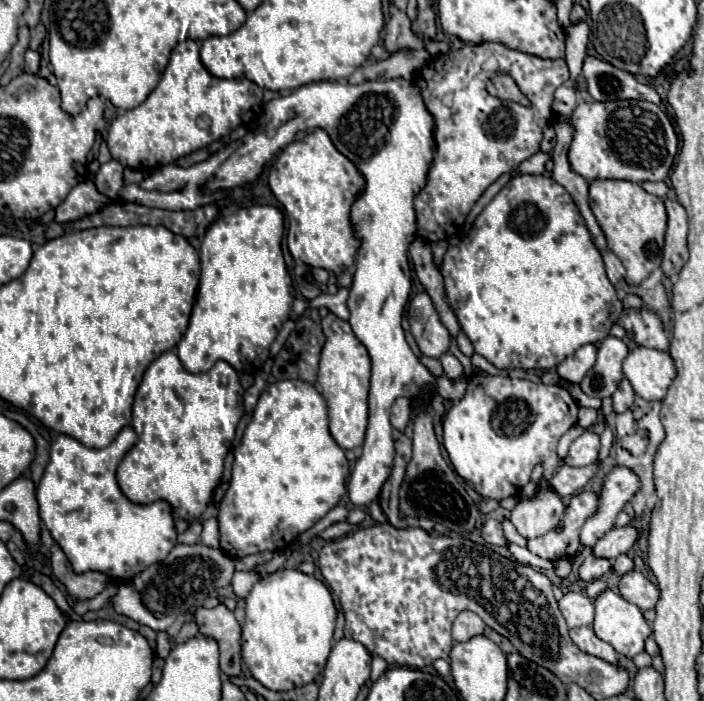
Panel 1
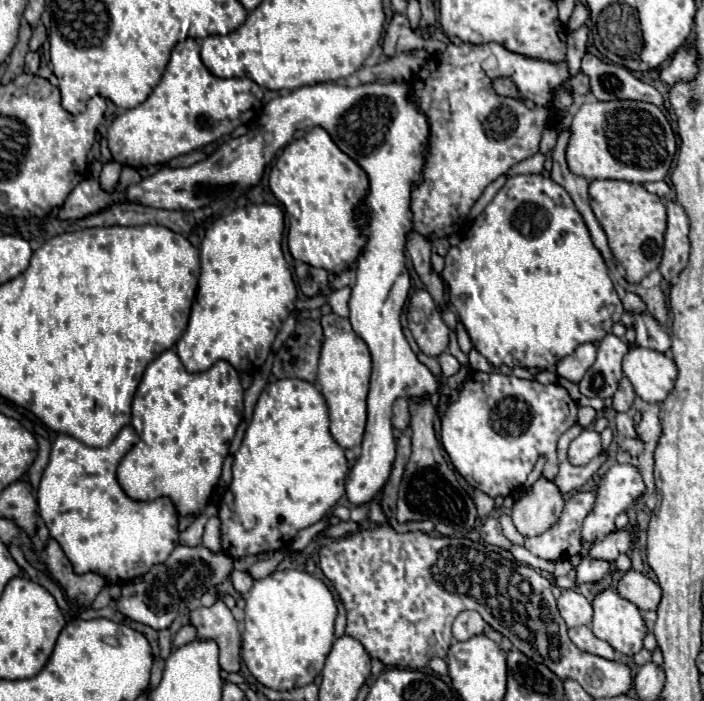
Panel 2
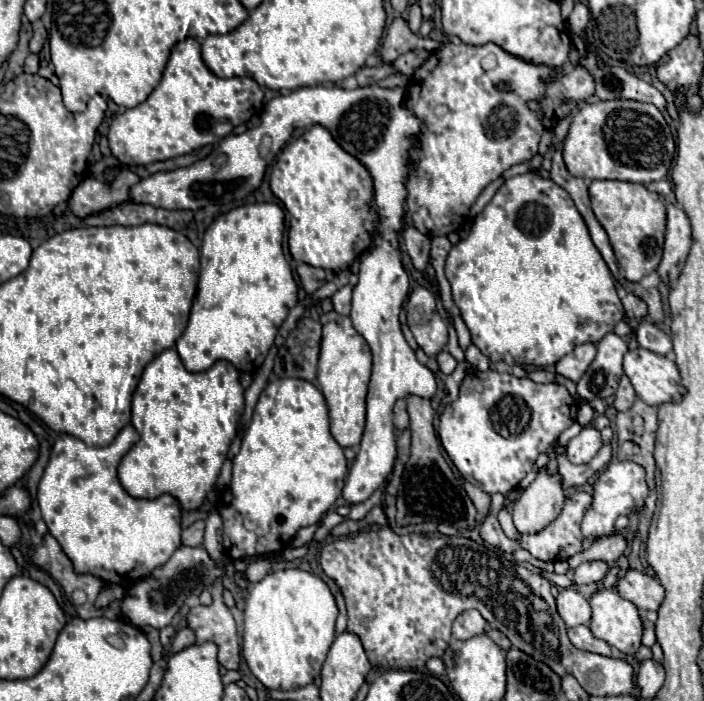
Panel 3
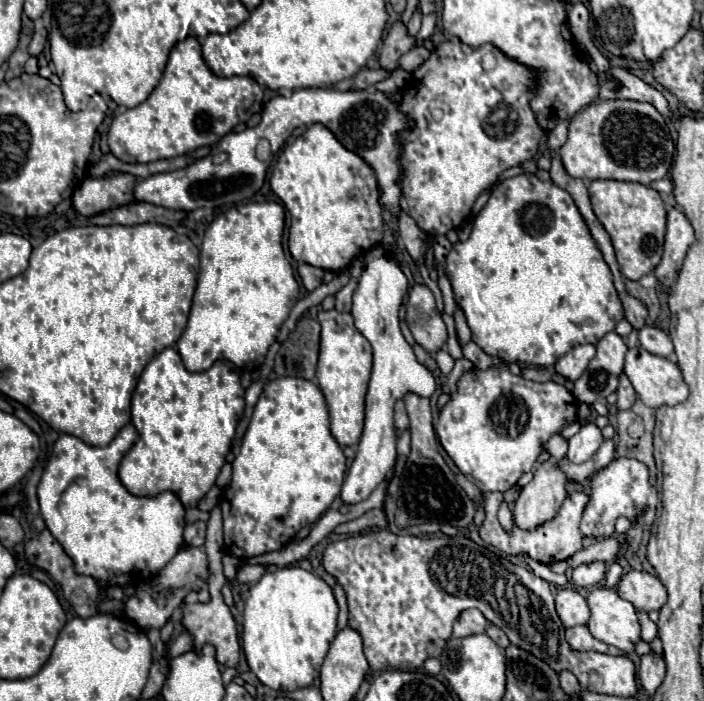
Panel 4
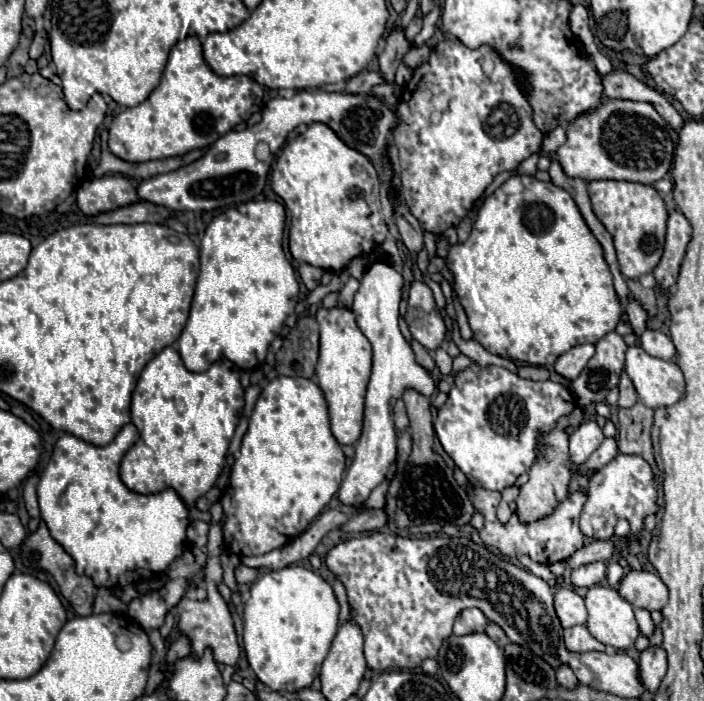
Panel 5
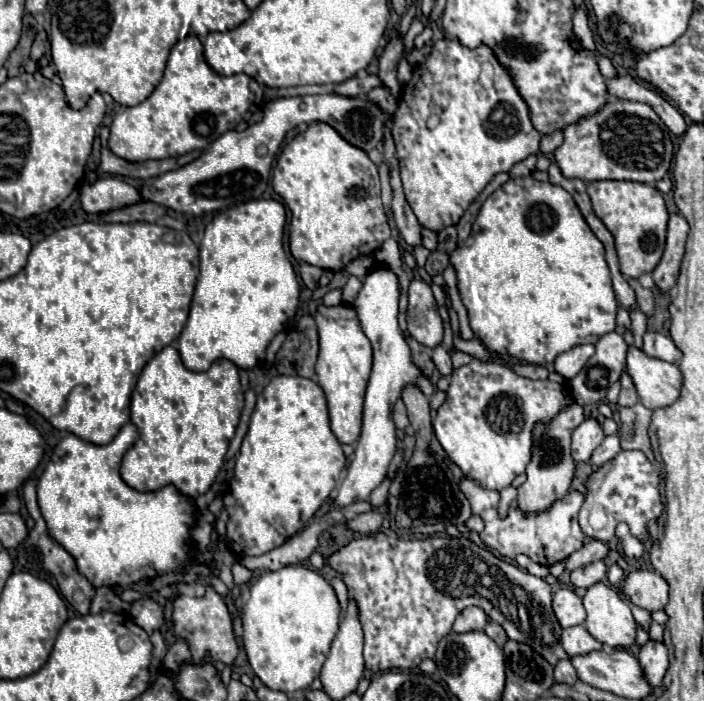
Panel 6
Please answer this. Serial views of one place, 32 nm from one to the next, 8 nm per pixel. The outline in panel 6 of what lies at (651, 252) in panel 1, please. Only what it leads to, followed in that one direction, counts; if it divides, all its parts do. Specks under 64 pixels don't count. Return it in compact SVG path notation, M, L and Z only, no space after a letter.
M600 180L588 182L588 194L592 200L594 214L606 224L616 240L616 252L620 258L620 272L630 278L638 278L656 268L662 258L666 242L666 224L668 210L662 194L642 182L618 182L618 180Z

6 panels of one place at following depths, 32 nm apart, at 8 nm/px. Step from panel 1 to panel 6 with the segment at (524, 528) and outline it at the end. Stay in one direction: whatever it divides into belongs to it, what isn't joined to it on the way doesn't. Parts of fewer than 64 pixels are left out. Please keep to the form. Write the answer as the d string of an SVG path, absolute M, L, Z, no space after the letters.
M572 402L568 404L568 408L564 408L564 412L558 412L548 424L536 424L536 428L532 430L532 460L528 462L526 468L526 482L518 486L518 506L522 512L546 510L554 500L566 496L576 470L576 462L570 450L570 436L572 430L582 420L584 420L582 406Z

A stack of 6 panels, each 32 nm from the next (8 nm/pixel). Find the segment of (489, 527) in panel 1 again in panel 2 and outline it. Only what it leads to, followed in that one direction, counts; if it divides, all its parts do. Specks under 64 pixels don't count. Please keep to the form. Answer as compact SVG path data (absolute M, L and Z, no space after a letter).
M492 516L486 518L486 522L482 524L480 536L482 536L484 542L488 542L488 544L492 544L492 546L500 546L500 548L504 548L504 550L510 550L510 548L512 548L512 542L502 534L502 528L500 528L498 520L492 518Z

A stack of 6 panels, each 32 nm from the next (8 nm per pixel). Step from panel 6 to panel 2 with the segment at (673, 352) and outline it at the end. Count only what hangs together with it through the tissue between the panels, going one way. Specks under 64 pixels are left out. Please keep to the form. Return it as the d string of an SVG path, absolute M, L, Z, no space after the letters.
M624 312L622 324L628 328L634 328L636 334L636 344L642 348L650 348L656 352L666 354L670 350L670 338L668 334L658 326L658 322L648 314L630 314Z

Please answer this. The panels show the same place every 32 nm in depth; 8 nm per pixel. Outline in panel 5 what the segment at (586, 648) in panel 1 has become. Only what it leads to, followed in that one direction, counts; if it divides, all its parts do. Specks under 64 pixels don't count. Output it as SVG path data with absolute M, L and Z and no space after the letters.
M572 626L564 630L564 646L570 652L584 652L584 650L604 650L604 644L598 642L586 626Z

